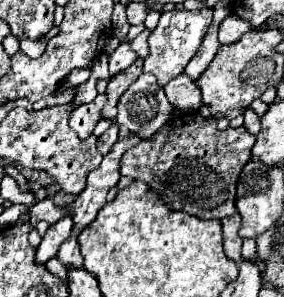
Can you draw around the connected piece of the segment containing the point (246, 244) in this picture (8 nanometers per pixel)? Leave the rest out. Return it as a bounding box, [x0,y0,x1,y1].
[242,239,265,277]

